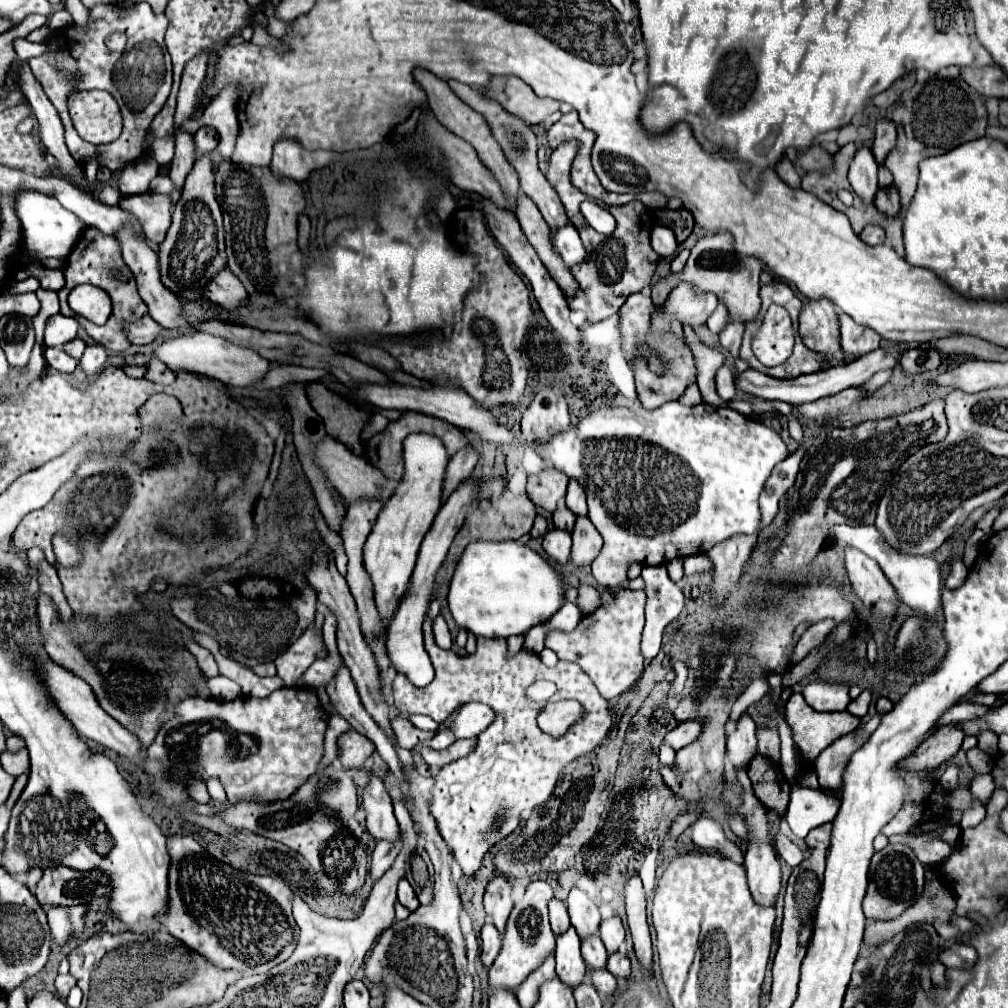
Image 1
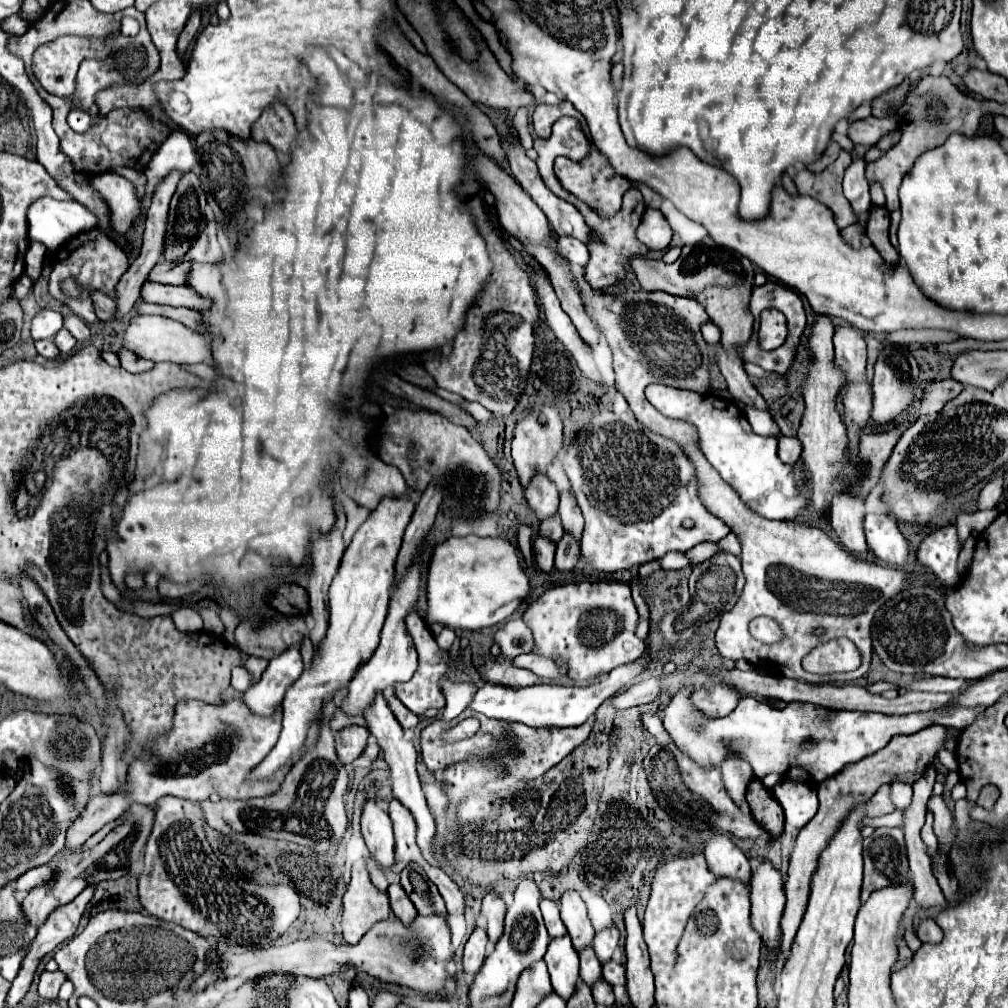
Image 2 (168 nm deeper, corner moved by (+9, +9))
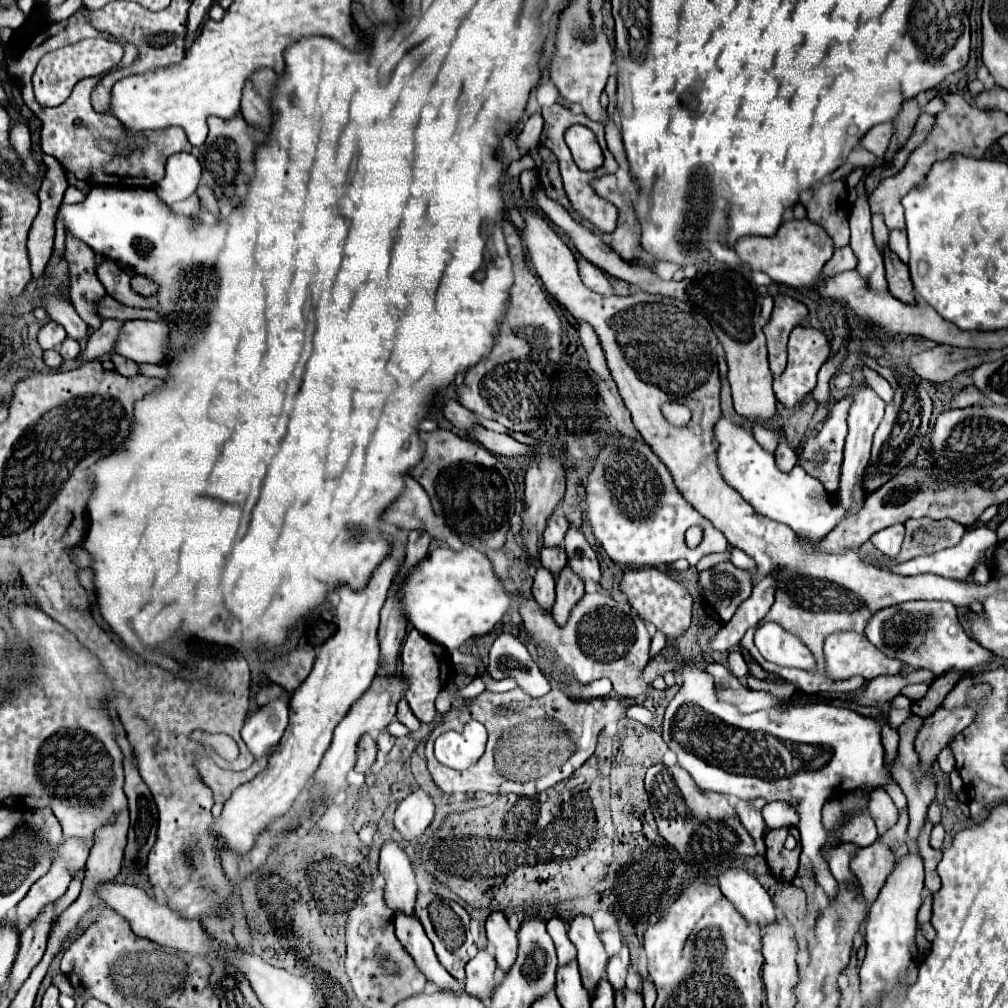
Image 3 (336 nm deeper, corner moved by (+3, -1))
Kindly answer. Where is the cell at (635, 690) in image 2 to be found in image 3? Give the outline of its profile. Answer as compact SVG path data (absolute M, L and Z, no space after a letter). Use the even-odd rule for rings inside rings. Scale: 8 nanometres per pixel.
M554 687L548 695L540 699L528 697L524 691L514 689L508 693L492 693L484 691L476 699L468 701L466 713L450 711L442 723L430 733L426 741L426 759L428 759L428 771L434 779L434 783L444 793L468 793L468 791L486 791L486 793L516 793L522 797L532 797L534 793L540 793L564 779L568 779L580 765L586 763L586 759L594 753L598 735L602 727L608 721L620 721L626 717L626 711L630 707L638 705L636 699L614 699L614 697L602 697L592 701L576 701L570 699L562 687ZM506 703L506 713L496 717L496 707ZM470 719L480 721L488 729L488 745L486 753L474 763L470 769L456 771L450 767L444 767L436 763L434 757L434 739L442 735L444 731L460 731L464 723ZM502 737L504 741L504 761L500 763L498 755L502 757Z

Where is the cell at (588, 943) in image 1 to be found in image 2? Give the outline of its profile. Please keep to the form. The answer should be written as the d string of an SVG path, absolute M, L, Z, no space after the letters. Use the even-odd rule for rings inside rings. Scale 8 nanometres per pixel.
M584 949L580 953L580 977L586 985L594 985L602 979L602 965L596 959L596 953L592 949Z

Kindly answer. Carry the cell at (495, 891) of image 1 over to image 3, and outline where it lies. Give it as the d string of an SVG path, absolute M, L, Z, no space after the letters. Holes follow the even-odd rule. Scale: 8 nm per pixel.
M492 911L486 919L486 935L488 941L494 947L494 955L496 955L496 963L502 971L508 971L516 959L516 947L518 947L518 939L516 939L516 931L510 929L506 917L502 911Z

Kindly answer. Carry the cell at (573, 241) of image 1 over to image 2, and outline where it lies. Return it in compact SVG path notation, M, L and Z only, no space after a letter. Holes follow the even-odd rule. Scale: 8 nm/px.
M560 237L558 239L558 245L560 245L560 253L576 267L584 267L588 261L590 261L590 253L588 253L588 247L584 243L580 243L578 239L572 239L572 237Z

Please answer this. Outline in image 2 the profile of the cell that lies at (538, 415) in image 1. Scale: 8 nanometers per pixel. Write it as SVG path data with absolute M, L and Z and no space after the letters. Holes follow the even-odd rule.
M554 407L532 409L524 417L524 421L518 421L516 433L512 439L512 459L522 487L526 487L536 473L546 473L546 467L554 463L560 449L562 449L562 421Z

